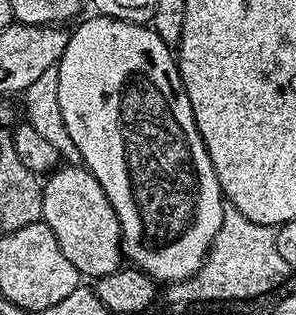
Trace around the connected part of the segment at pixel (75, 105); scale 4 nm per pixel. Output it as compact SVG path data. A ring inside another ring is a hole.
M105 16L93 17L87 22L79 21L73 27L75 30L69 31L70 39L64 48L64 56L56 67L60 80L60 116L64 116L64 128L68 128L68 136L72 136L72 144L76 144L80 152L82 165L92 172L92 176L96 176L96 180L100 180L100 188L104 188L104 196L108 196L108 204L112 204L116 212L116 220L120 220L122 253L125 261L133 269L142 270L159 284L185 282L204 264L206 253L210 251L210 246L216 240L216 232L220 232L222 217L228 209L222 197L220 180L216 180L216 168L212 168L212 160L208 160L204 140L196 128L196 120L192 116L192 104L188 104L188 96L184 92L184 84L172 47L164 44L164 40L160 40L160 36L156 36L156 32L149 25Z

